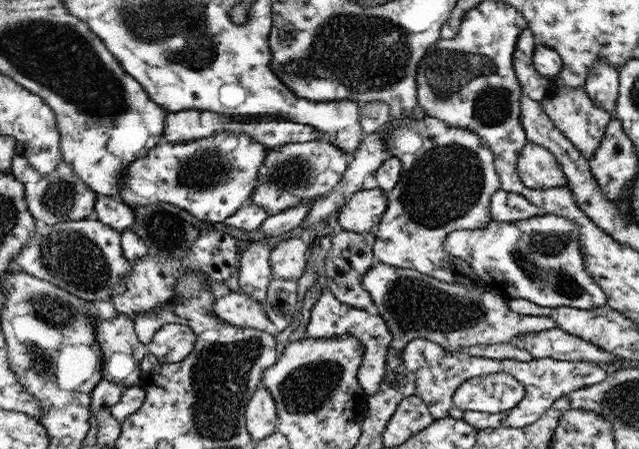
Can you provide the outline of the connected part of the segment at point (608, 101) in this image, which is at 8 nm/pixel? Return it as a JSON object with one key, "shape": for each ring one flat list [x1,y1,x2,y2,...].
{"shape":[[596,63,587,76,585,91,596,101,597,107,607,109,615,117,619,98,619,68,611,63]]}

